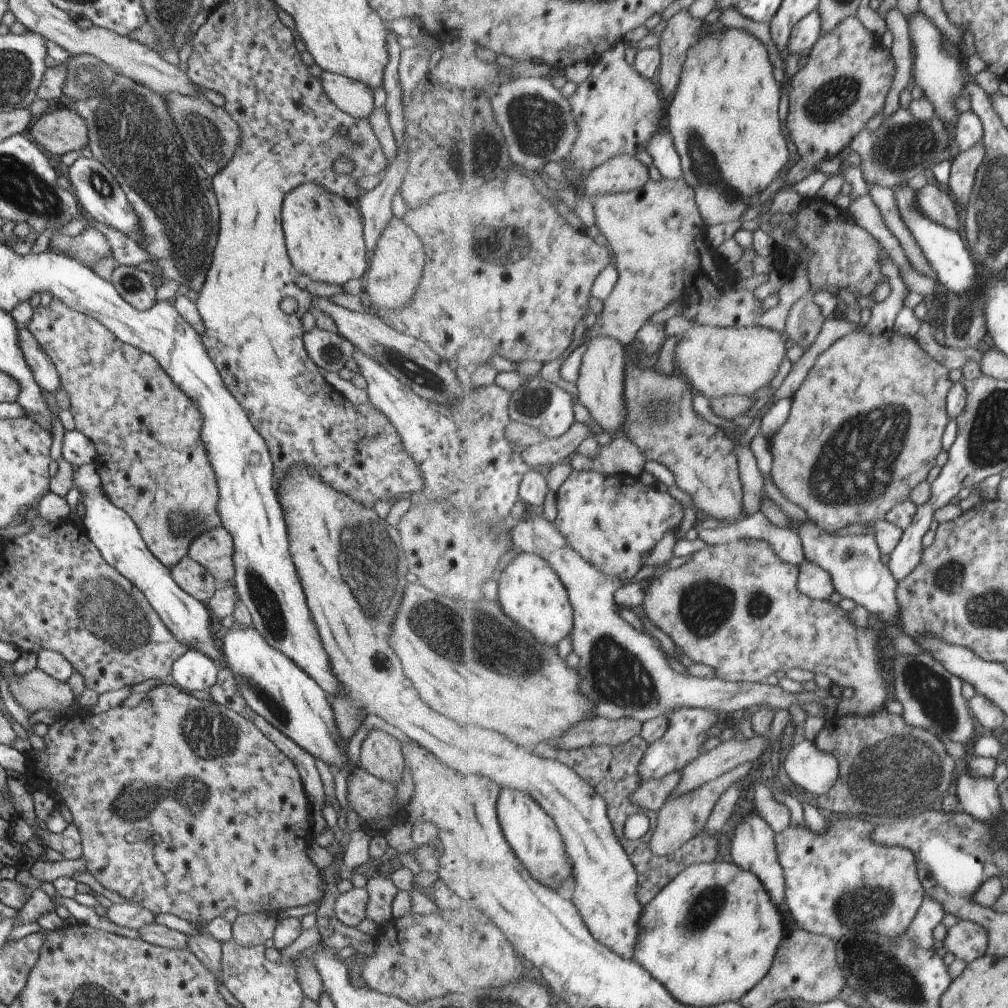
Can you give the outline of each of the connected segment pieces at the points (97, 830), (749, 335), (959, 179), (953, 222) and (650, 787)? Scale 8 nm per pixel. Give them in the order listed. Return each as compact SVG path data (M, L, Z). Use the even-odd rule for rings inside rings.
M159 683L157 687L152 688L148 693L148 697L148 700L143 700L134 708L125 708L122 705L118 705L107 711L89 716L88 720L79 718L78 713L73 713L68 716L62 714L59 715L59 718L48 726L48 732L43 737L45 744L44 752L35 750L36 764L33 764L33 766L35 766L34 771L25 773L22 776L26 782L29 782L31 789L45 789L49 783L51 783L51 786L57 784L57 788L55 788L54 792L57 792L57 794L61 796L61 802L64 802L65 806L69 809L72 816L72 823L77 827L78 833L80 834L80 843L82 846L81 857L83 857L83 860L85 861L86 871L91 874L91 876L93 876L103 888L107 888L107 890L119 894L119 896L125 898L129 903L135 903L140 907L146 908L155 916L167 912L173 914L173 916L177 916L177 918L186 920L189 923L203 923L203 927L205 927L205 924L211 919L221 917L227 908L233 908L233 910L237 910L239 915L244 915L247 913L254 913L255 910L287 910L287 908L297 908L297 906L305 906L305 904L311 904L316 900L321 899L323 894L323 886L321 886L323 882L322 872L311 863L305 853L305 849L309 846L314 829L311 827L310 822L308 823L308 819L310 818L309 802L306 799L306 794L304 793L302 782L295 765L270 740L267 740L267 737L260 730L257 730L254 724L243 719L243 717L237 715L234 711L227 709L224 705L220 705L214 701L200 701L189 695L189 693L181 691L179 687L176 686L173 688L165 683Z
M699 325L685 332L675 348L676 370L685 374L697 393L707 398L751 396L769 387L787 356L786 336L765 326Z
M981 142L969 150L959 153L951 161L949 188L963 207L970 204L979 167L986 161L986 148Z
M926 184L918 192L918 205L923 214L940 225L961 231L955 201L937 184Z
M675 771L660 779L646 780L632 799L636 805L652 811L659 811L667 799L677 790L681 779L682 772Z

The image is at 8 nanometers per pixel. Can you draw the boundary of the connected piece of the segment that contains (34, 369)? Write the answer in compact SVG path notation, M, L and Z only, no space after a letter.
M18 325L16 333L19 348L23 349L23 360L27 363L35 384L39 388L53 393L60 386L59 375L53 362L37 344L25 325Z

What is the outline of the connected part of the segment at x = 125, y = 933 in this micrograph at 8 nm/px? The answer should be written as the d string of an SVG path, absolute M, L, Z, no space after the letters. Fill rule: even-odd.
M47 889L47 892L56 906L63 905L80 925L88 925L89 927L101 929L105 932L114 933L130 939L140 938L136 930L115 924L105 916L97 916L93 908L77 903L73 898L55 895L49 889Z

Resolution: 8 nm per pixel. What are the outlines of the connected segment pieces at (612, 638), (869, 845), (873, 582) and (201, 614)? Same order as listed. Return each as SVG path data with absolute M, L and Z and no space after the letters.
M532 514L525 520L511 522L510 540L520 551L535 553L545 558L561 577L575 611L572 639L573 650L579 655L580 673L583 675L582 691L595 698L594 716L619 720L625 717L647 722L681 707L699 707L719 713L739 713L761 707L781 710L793 704L803 706L809 702L823 702L829 688L817 687L814 691L787 692L769 682L750 683L728 681L716 676L713 679L679 674L665 660L663 652L654 641L635 630L615 612L615 590L621 588L623 579L605 574L584 559L563 536L553 522L543 515Z
M857 817L852 818L833 818L829 821L828 829L824 832L825 835L813 832L806 825L789 825L783 832L777 836L777 852L778 859L782 864L784 875L786 878L786 904L795 920L795 925L799 929L805 929L816 935L825 935L826 937L841 941L847 936L867 932L874 932L880 937L886 939L901 939L907 932L915 917L918 916L919 909L922 908L924 898L926 897L926 888L920 877L920 868L917 864L917 856L909 847L902 846L883 846L874 839L874 832L878 827L877 823L869 822Z
M809 518L806 523L795 524L799 525L798 532L802 538L806 558L832 574L837 593L868 608L883 624L897 621L902 626L898 599L899 581L894 577L890 567L881 562L882 550L878 545L876 531L838 537L824 532Z
M93 463L72 467L72 471L72 486L78 490L84 506L83 530L99 551L101 558L144 594L163 626L167 627L177 642L188 647L187 650L199 651L212 661L217 660L219 650L213 639L215 620L210 616L209 609L177 586L171 576L171 570L164 567L145 546L130 515L124 510L119 510L119 507L103 496L98 471Z

